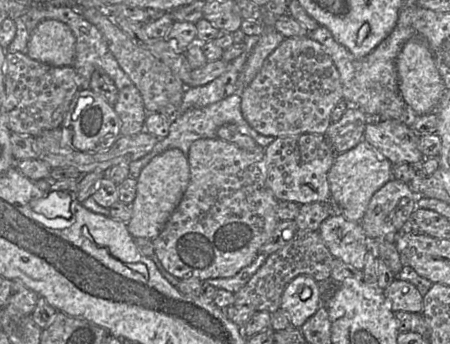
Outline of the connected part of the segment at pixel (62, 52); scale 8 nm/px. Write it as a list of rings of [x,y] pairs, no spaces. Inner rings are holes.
[[[43,20],[31,31],[25,53],[50,66],[71,66],[75,56],[75,37],[63,22]]]

